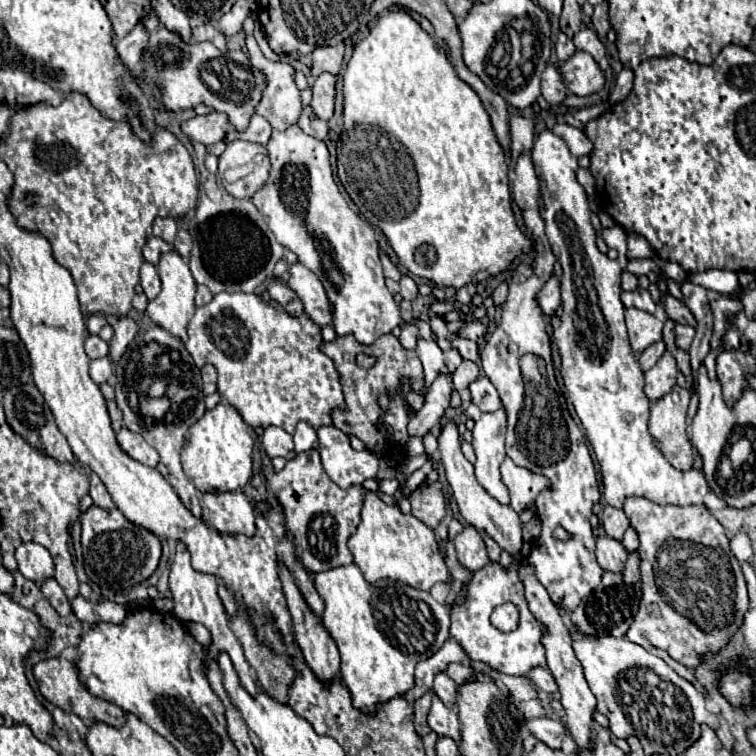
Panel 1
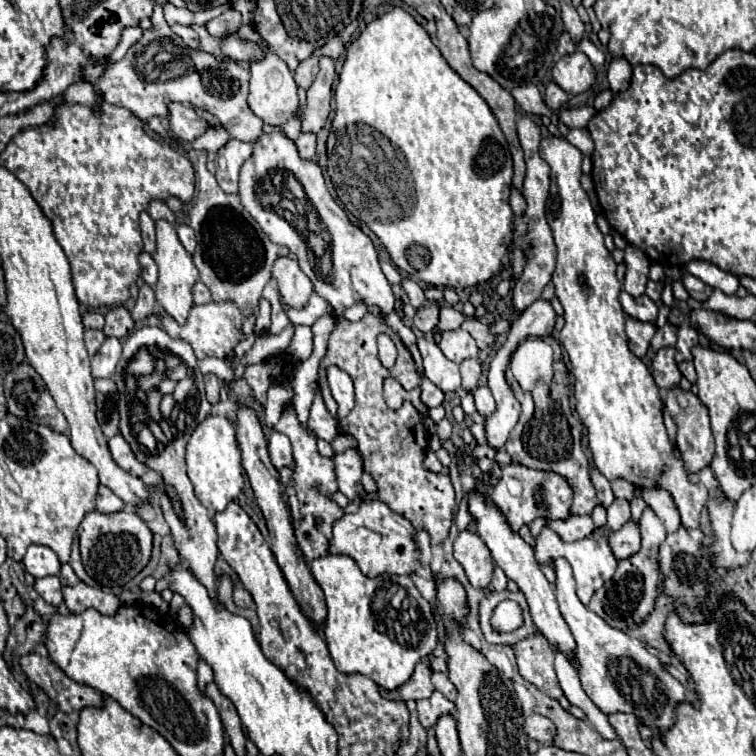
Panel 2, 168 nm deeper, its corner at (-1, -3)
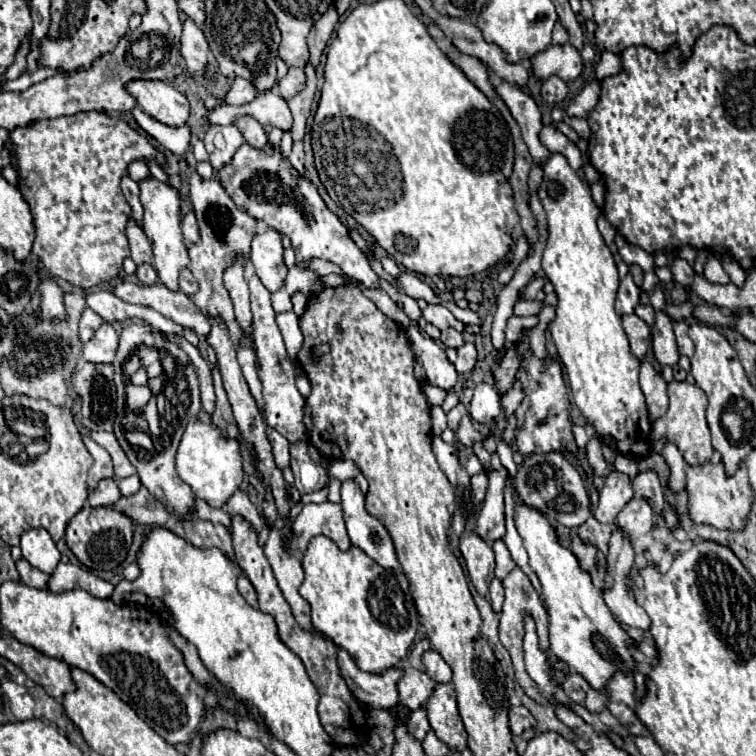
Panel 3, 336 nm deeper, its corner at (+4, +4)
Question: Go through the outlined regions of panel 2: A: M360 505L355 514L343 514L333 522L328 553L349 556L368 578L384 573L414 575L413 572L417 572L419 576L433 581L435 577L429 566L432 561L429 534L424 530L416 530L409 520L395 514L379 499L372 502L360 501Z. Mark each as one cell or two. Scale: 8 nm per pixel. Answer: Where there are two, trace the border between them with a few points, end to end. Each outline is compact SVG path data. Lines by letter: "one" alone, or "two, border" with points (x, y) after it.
A: one

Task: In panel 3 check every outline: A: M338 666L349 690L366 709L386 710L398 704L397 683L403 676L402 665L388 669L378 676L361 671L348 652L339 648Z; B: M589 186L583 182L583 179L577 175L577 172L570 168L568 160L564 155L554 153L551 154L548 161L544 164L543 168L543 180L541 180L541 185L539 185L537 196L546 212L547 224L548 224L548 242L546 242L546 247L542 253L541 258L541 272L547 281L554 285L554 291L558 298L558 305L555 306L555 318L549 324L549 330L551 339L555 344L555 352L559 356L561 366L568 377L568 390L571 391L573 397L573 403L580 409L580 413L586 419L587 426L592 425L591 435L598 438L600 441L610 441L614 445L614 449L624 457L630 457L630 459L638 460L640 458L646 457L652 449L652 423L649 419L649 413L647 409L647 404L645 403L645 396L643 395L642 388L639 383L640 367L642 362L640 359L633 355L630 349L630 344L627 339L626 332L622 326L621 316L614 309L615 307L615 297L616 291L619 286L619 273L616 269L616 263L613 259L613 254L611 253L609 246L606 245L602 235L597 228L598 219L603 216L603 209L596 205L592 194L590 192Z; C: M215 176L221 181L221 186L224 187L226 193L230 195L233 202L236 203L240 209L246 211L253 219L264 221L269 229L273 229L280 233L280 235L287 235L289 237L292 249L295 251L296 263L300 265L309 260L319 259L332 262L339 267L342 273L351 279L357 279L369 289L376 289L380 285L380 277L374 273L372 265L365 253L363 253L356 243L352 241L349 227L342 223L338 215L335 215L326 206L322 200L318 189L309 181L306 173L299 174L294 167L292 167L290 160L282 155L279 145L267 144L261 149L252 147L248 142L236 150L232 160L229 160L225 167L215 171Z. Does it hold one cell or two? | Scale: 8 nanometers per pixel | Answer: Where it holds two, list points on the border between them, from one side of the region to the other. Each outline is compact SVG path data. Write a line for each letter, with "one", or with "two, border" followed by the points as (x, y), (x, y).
A: one
B: one
C: one

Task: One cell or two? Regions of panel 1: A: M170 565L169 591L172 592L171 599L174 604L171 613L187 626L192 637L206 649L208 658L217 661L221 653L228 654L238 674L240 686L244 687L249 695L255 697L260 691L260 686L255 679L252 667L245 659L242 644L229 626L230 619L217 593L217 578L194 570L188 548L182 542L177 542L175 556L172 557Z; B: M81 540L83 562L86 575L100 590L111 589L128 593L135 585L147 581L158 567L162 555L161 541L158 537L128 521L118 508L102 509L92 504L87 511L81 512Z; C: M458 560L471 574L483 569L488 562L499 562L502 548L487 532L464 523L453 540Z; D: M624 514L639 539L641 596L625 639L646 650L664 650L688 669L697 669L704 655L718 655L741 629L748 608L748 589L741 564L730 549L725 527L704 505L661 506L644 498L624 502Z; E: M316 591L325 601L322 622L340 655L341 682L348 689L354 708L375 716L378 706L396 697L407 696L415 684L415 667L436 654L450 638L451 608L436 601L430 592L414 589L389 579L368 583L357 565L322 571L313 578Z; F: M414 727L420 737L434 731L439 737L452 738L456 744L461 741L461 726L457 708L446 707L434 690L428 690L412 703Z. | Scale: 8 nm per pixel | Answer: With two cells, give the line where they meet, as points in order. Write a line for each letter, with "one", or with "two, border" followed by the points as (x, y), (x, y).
A: two, border (186, 625), (191, 621), (195, 621), (199, 622), (207, 630), (210, 642), (206, 648)
B: one
C: two, border (479, 530), (486, 554), (491, 561)
D: one
E: one
F: two, border (434, 695), (431, 698), (426, 718), (431, 730)

